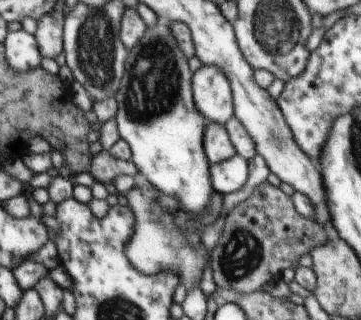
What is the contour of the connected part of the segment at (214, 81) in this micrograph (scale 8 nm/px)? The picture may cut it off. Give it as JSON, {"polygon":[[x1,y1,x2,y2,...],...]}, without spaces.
{"polygon":[[202,65,193,74,192,93,205,120,225,125,234,115,230,80,217,65]]}

